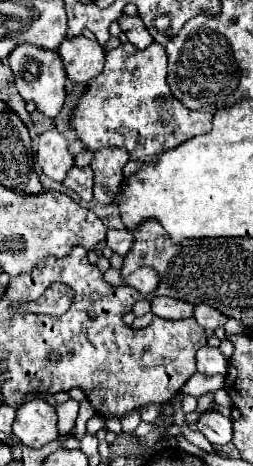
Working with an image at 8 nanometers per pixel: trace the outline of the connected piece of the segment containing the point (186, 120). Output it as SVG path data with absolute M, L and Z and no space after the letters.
M127 42L107 52L103 72L89 82L87 92L83 94L83 100L79 100L79 108L75 108L75 114L71 120L71 126L75 128L79 140L83 140L87 148L93 152L105 146L125 148L131 160L141 160L147 164L147 162L153 162L161 152L177 148L179 144L183 144L185 140L193 136L207 134L211 130L213 116L209 112L195 112L185 108L171 94L165 76L167 76L167 54L165 54L165 48L155 42L147 46L145 50L139 50L131 42Z

